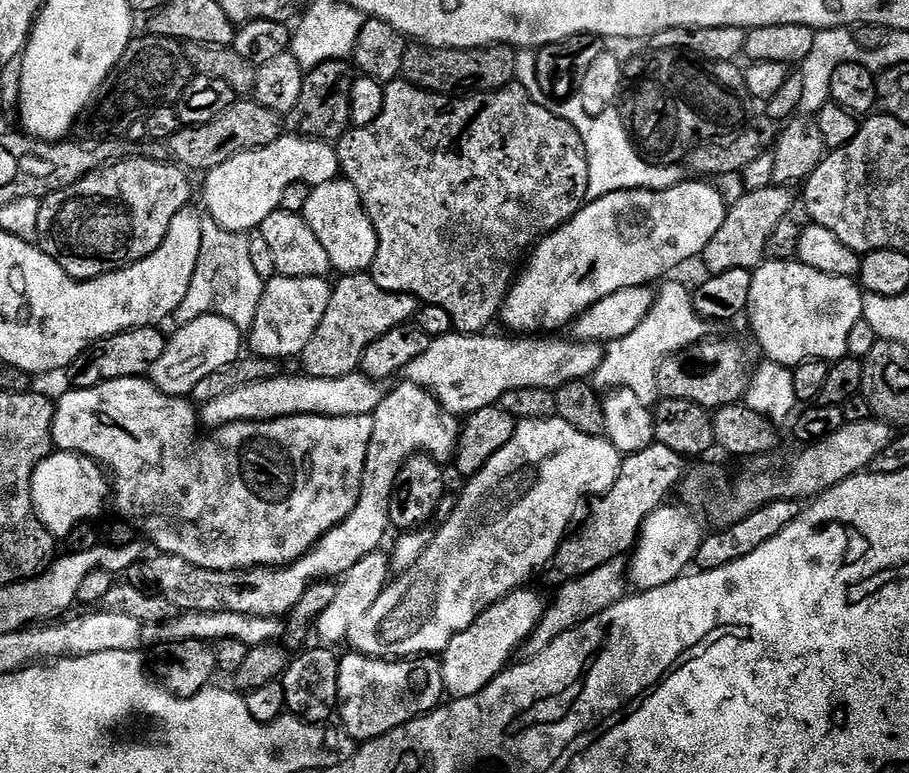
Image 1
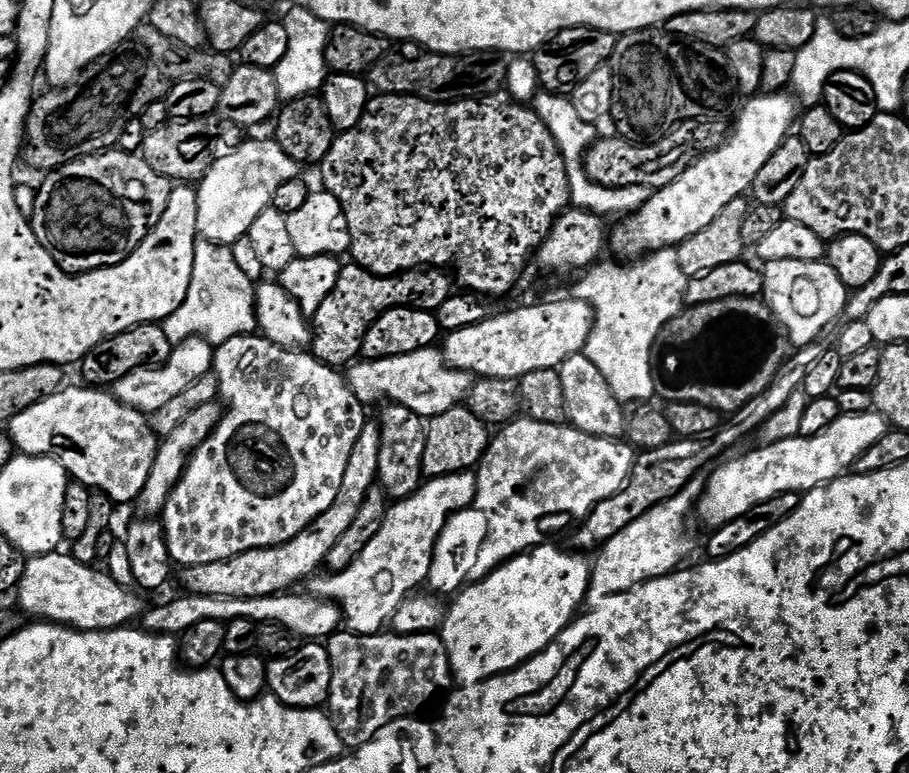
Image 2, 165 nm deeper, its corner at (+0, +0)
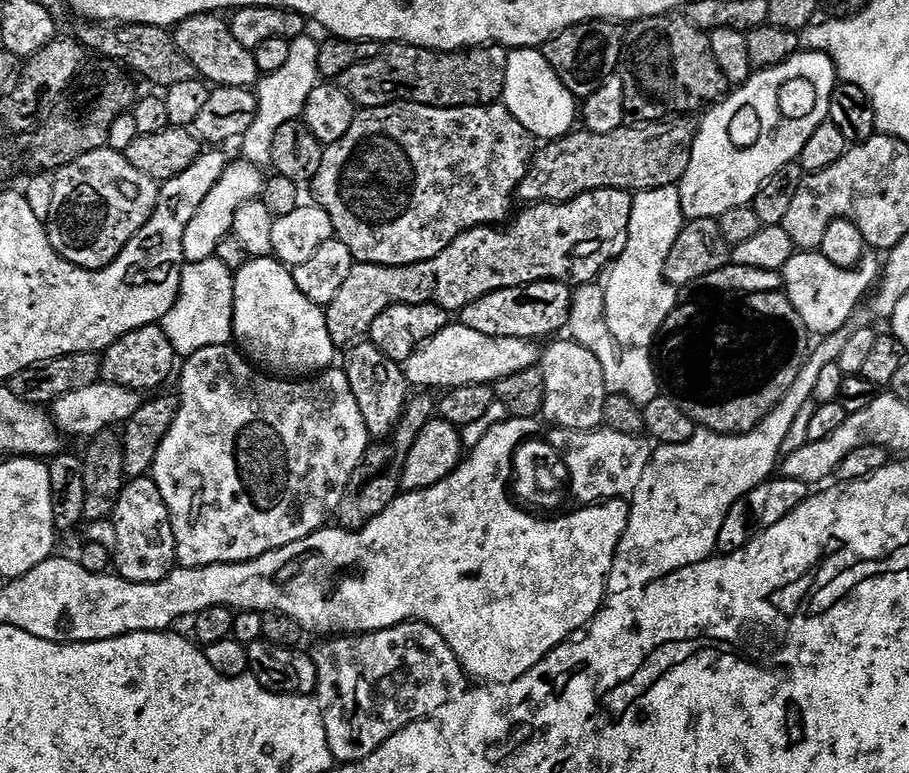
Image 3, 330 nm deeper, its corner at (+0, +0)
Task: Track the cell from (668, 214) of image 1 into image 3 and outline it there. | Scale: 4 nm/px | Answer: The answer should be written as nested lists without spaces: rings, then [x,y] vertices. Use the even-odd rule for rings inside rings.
[[[801,50],[778,66],[759,69],[759,71],[750,76],[745,84],[740,87],[733,87],[724,99],[719,100],[718,103],[707,109],[699,117],[694,146],[690,154],[690,166],[686,166],[686,174],[680,179],[678,185],[680,189],[680,205],[682,206],[682,214],[684,215],[685,221],[715,220],[722,214],[726,214],[726,210],[734,210],[738,206],[751,205],[755,196],[762,190],[764,184],[774,174],[777,174],[778,170],[792,161],[799,161],[800,155],[802,154],[802,146],[806,146],[806,142],[810,139],[810,134],[814,134],[814,130],[818,130],[818,126],[822,126],[824,121],[829,119],[831,96],[834,94],[837,85],[838,79],[835,62],[826,53]]]

